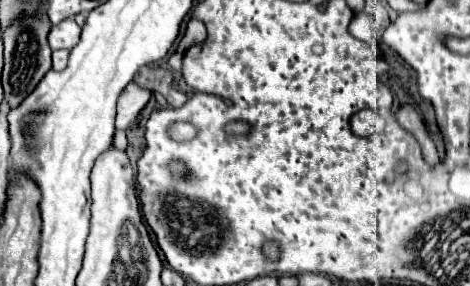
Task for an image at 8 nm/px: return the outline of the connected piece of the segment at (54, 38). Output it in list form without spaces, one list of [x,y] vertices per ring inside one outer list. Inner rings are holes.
[[[69,17],[65,21],[61,21],[59,25],[51,27],[49,33],[49,45],[51,49],[73,49],[79,43],[79,35],[81,35],[81,27]]]

